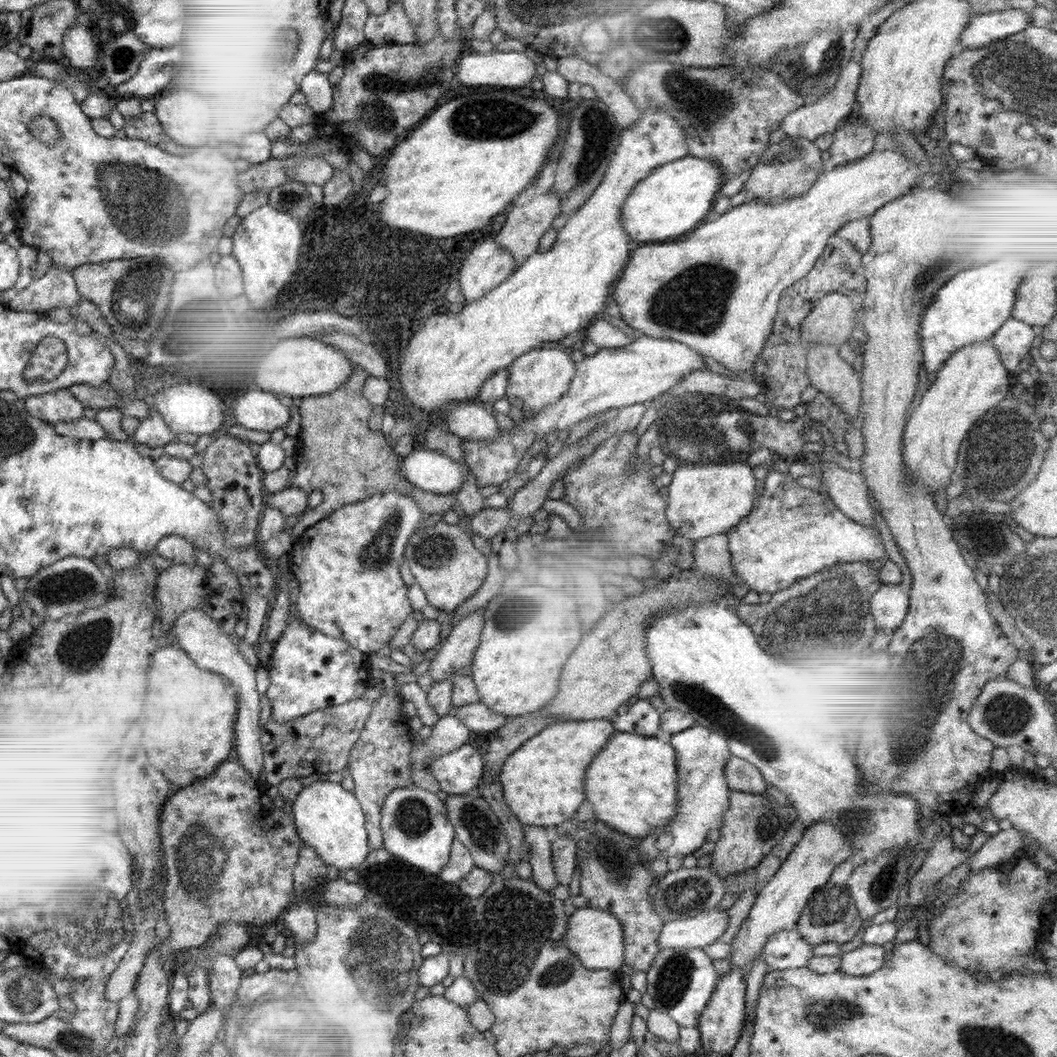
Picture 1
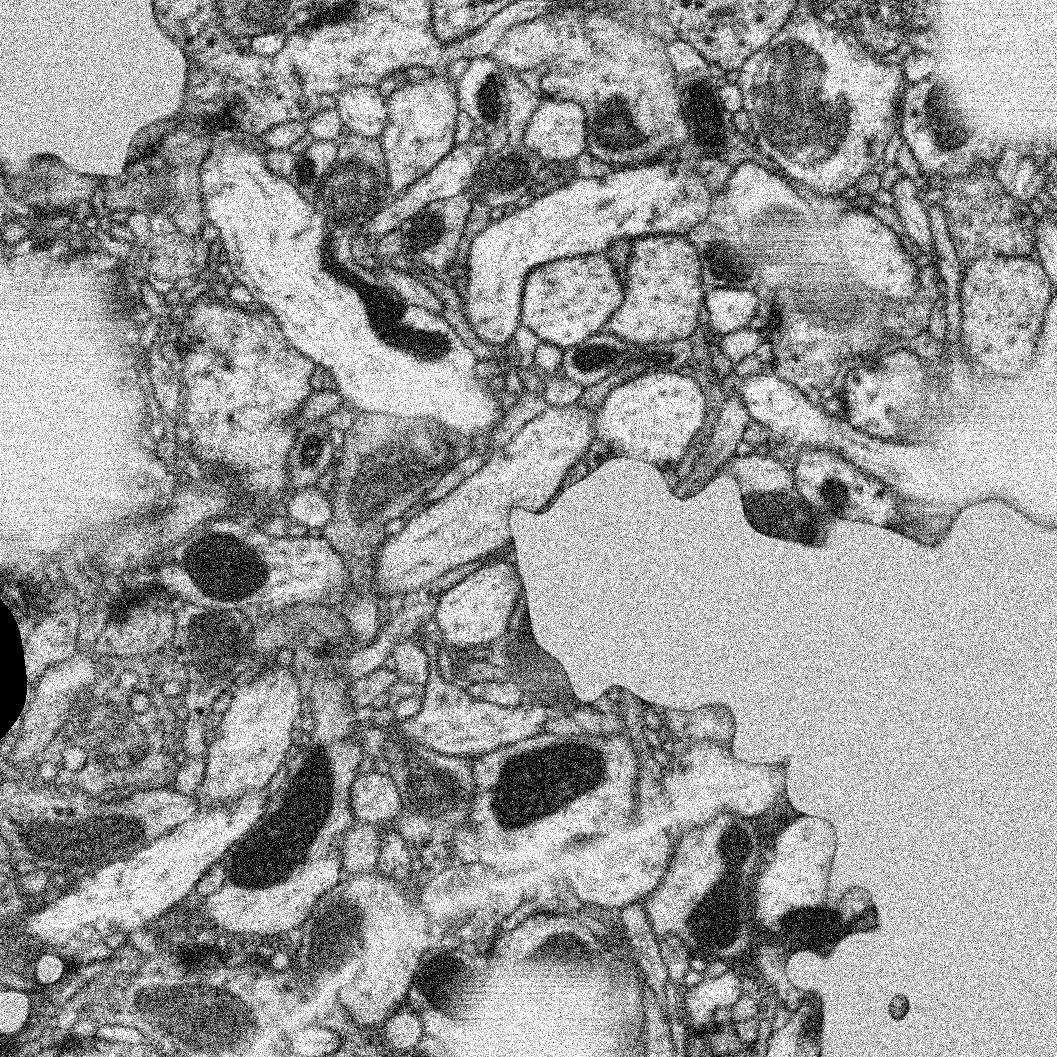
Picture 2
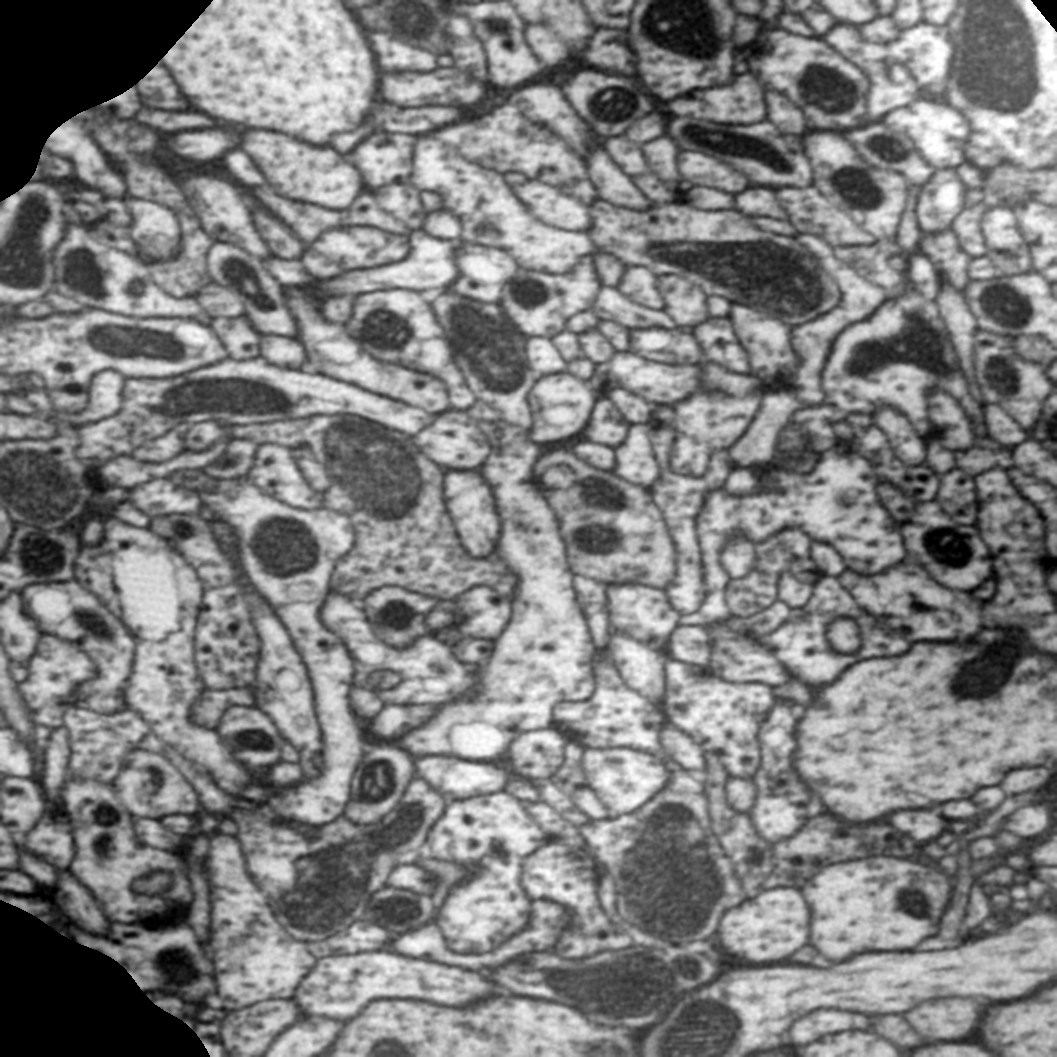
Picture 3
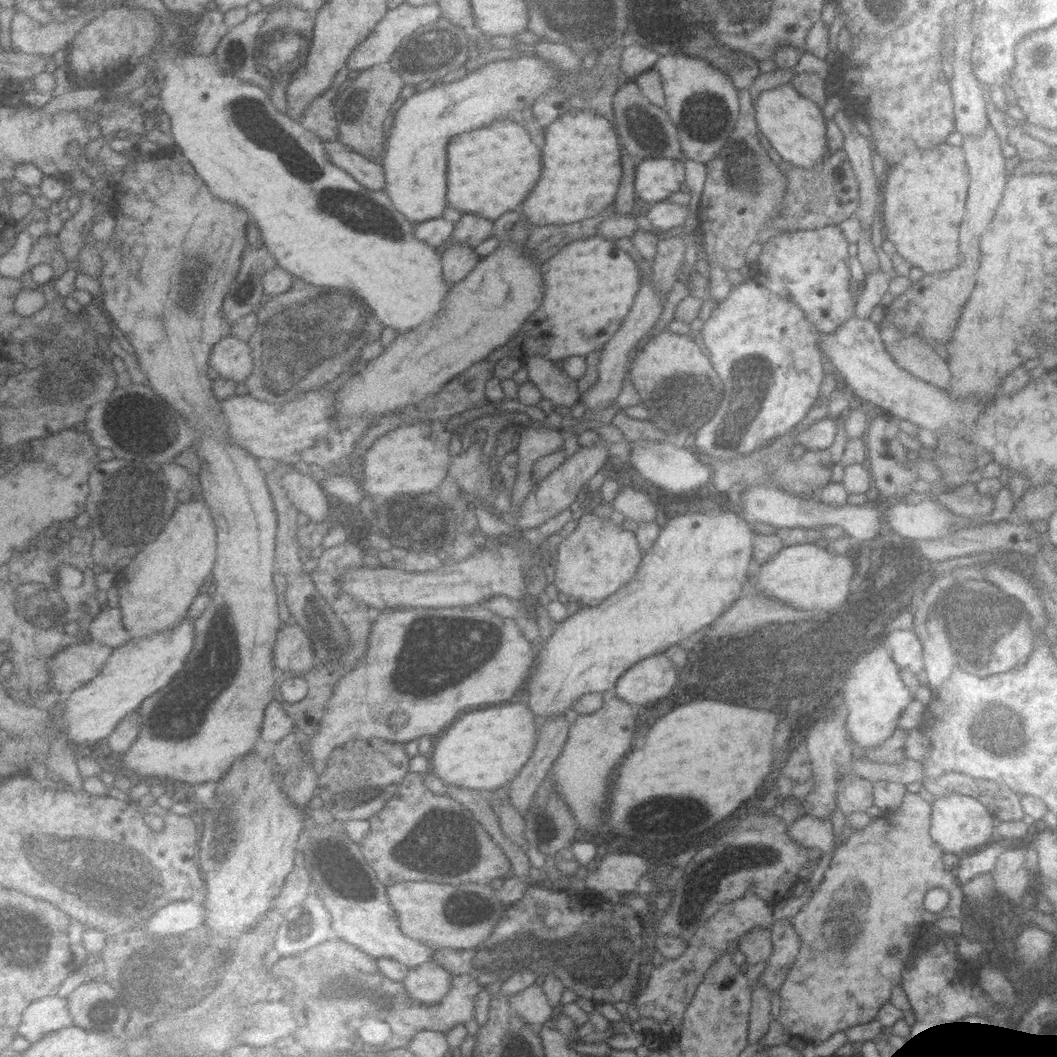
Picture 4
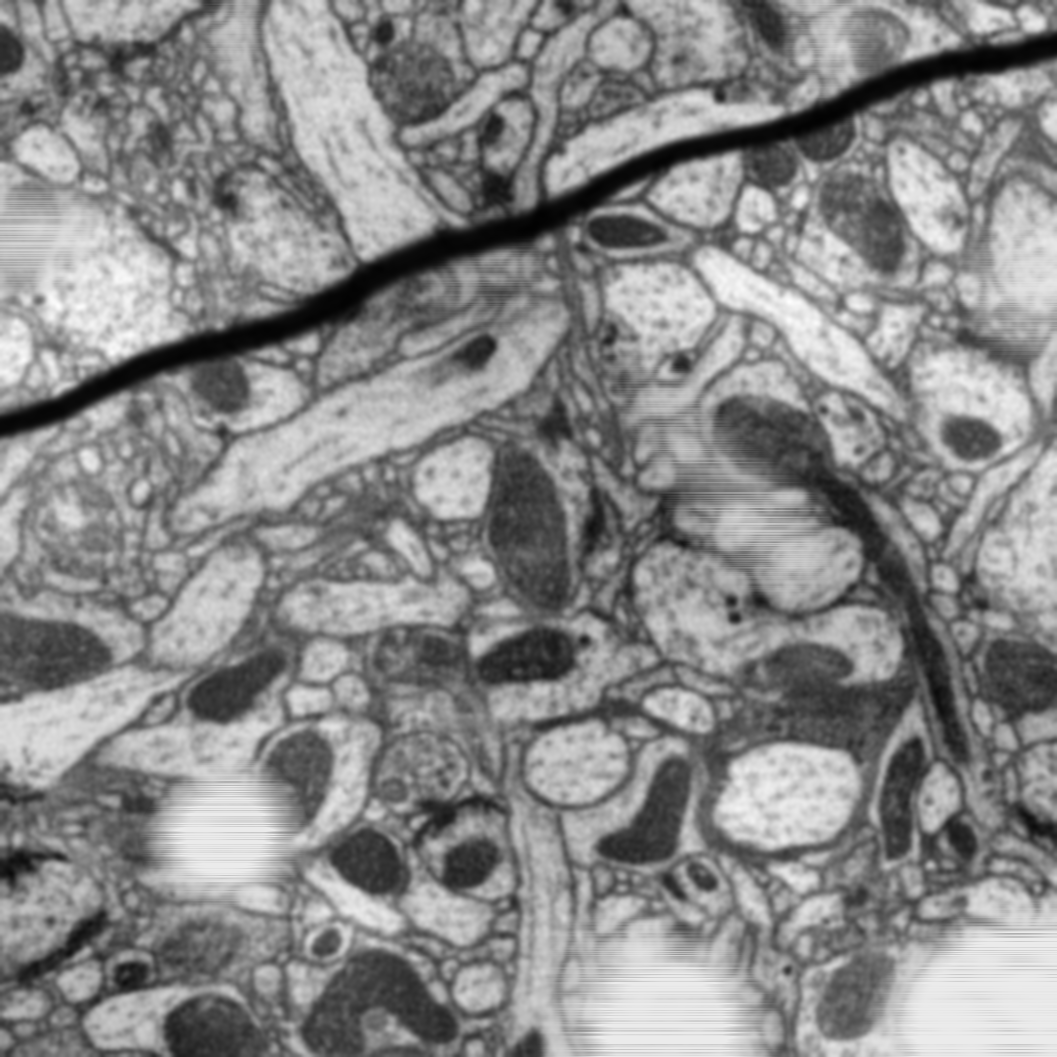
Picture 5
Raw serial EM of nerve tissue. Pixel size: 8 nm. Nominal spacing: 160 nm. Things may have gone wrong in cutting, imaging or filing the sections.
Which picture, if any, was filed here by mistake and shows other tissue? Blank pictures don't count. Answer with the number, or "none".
3

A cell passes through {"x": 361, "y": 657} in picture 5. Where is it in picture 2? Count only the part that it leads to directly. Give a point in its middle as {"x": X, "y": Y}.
{"x": 376, "y": 798}

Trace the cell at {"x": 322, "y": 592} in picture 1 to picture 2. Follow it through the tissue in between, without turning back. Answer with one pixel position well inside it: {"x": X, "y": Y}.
{"x": 847, "y": 505}

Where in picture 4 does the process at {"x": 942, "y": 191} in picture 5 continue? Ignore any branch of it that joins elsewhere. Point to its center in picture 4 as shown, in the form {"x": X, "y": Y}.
{"x": 794, "y": 125}

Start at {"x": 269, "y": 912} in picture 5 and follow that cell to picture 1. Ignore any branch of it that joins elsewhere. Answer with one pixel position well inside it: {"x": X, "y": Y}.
{"x": 976, "y": 32}

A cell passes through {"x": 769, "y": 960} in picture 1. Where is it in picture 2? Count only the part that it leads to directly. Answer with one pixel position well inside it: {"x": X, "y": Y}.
{"x": 364, "y": 109}

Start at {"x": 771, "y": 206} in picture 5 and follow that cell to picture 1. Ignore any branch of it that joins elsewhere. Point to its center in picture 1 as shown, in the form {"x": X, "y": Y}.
{"x": 459, "y": 771}

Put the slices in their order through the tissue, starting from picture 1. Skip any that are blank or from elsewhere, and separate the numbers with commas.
1, 4, 2, 5

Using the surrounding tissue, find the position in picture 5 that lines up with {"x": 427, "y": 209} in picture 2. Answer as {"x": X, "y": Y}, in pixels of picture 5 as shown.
{"x": 491, "y": 114}

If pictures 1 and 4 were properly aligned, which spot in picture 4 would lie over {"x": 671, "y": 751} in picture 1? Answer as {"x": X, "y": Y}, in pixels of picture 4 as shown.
{"x": 445, "y": 199}

